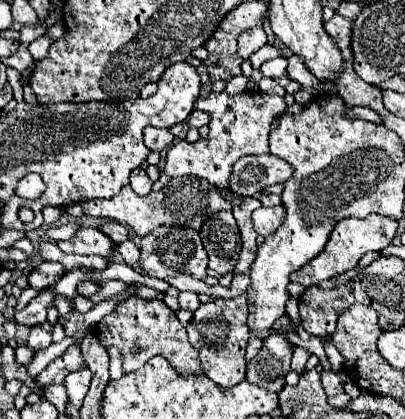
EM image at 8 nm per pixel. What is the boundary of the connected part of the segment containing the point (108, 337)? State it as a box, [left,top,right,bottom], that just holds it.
[96,295,202,373]

